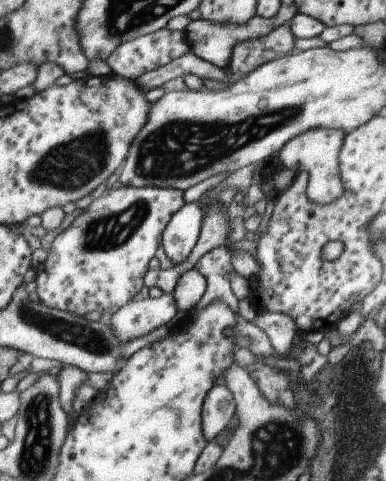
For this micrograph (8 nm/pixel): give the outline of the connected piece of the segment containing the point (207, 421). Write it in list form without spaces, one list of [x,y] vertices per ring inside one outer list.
[[[224,383],[216,384],[203,403],[202,429],[207,443],[214,439],[230,423],[235,410],[235,399],[230,388]]]

